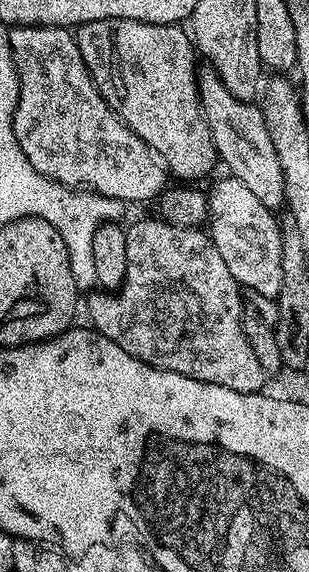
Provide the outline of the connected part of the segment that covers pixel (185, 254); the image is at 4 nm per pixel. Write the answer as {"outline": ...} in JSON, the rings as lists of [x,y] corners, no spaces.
{"outline":[[[154,218],[154,220],[137,220],[133,225],[125,228],[125,237],[127,238],[127,274],[121,287],[116,290],[97,290],[92,293],[93,297],[89,300],[89,320],[96,331],[101,332],[115,346],[123,346],[127,354],[155,366],[159,370],[171,370],[175,374],[183,374],[187,378],[195,378],[199,382],[211,382],[215,386],[227,386],[227,390],[235,390],[239,394],[251,394],[260,392],[266,382],[267,375],[255,358],[255,353],[247,340],[247,334],[244,333],[244,322],[242,320],[243,307],[241,308],[241,295],[243,289],[237,283],[235,278],[231,278],[231,270],[227,270],[227,262],[215,250],[213,239],[208,231],[200,227],[188,228],[178,224],[168,224],[165,220]]]}

